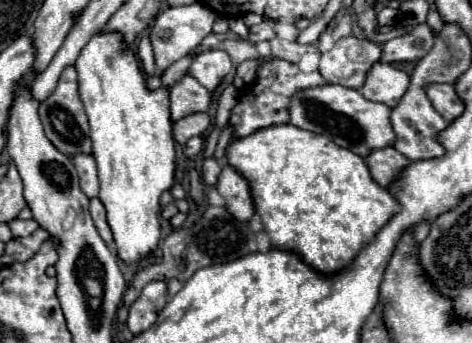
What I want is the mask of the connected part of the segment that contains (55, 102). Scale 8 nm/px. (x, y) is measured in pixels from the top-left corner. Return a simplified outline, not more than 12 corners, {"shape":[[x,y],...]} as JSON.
{"shape":[[74,66],[40,102],[48,140],[66,156],[92,152]]}

